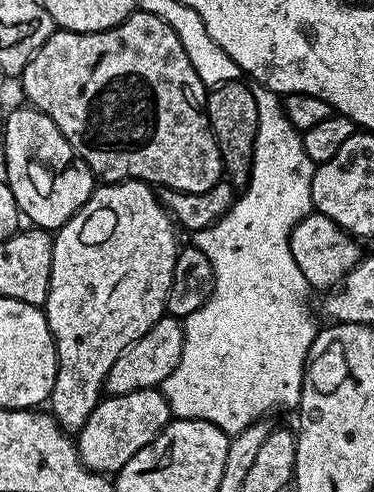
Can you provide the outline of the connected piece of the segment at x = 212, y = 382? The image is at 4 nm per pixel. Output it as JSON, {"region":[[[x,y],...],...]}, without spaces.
{"region":[[[260,87],[254,88],[253,93],[255,104],[258,107],[258,129],[254,137],[253,164],[250,167],[249,182],[244,186],[243,192],[245,194],[242,197],[240,194],[221,218],[213,225],[195,233],[197,249],[203,251],[203,255],[207,255],[207,259],[211,259],[211,267],[215,271],[215,287],[211,291],[207,303],[203,303],[203,307],[199,307],[199,311],[195,311],[190,317],[184,318],[183,355],[179,355],[179,364],[175,367],[175,371],[171,371],[171,375],[167,375],[167,379],[159,387],[167,399],[170,414],[174,418],[183,421],[206,421],[215,427],[219,427],[224,432],[229,429],[229,405],[233,405],[233,373],[289,373],[289,369],[293,369],[293,365],[297,365],[297,373],[304,375],[305,363],[309,360],[309,352],[311,351],[311,343],[316,339],[319,332],[319,325],[313,322],[313,317],[309,314],[308,307],[305,306],[305,300],[308,299],[309,293],[311,294],[311,287],[307,283],[307,279],[303,279],[303,271],[299,271],[299,263],[295,263],[289,246],[289,232],[308,213],[314,212],[313,200],[311,199],[311,179],[313,178],[315,162],[309,158],[307,151],[303,151],[301,133],[286,117],[282,98],[278,94],[272,93],[270,89]]]}

